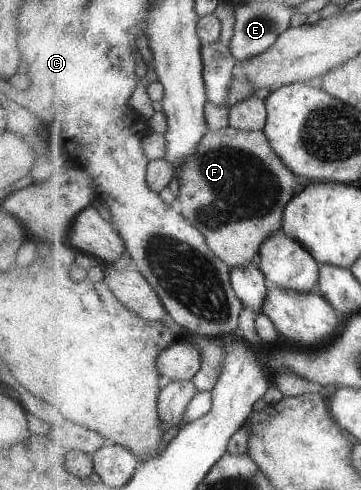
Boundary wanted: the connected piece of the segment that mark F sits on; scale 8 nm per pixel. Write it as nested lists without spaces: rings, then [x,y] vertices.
[[[232,126],[209,131],[196,152],[178,172],[178,193],[175,207],[207,239],[208,246],[231,268],[257,262],[260,246],[268,236],[283,230],[284,209],[295,197],[298,176],[292,172],[274,150],[268,135],[262,132],[244,132]]]

